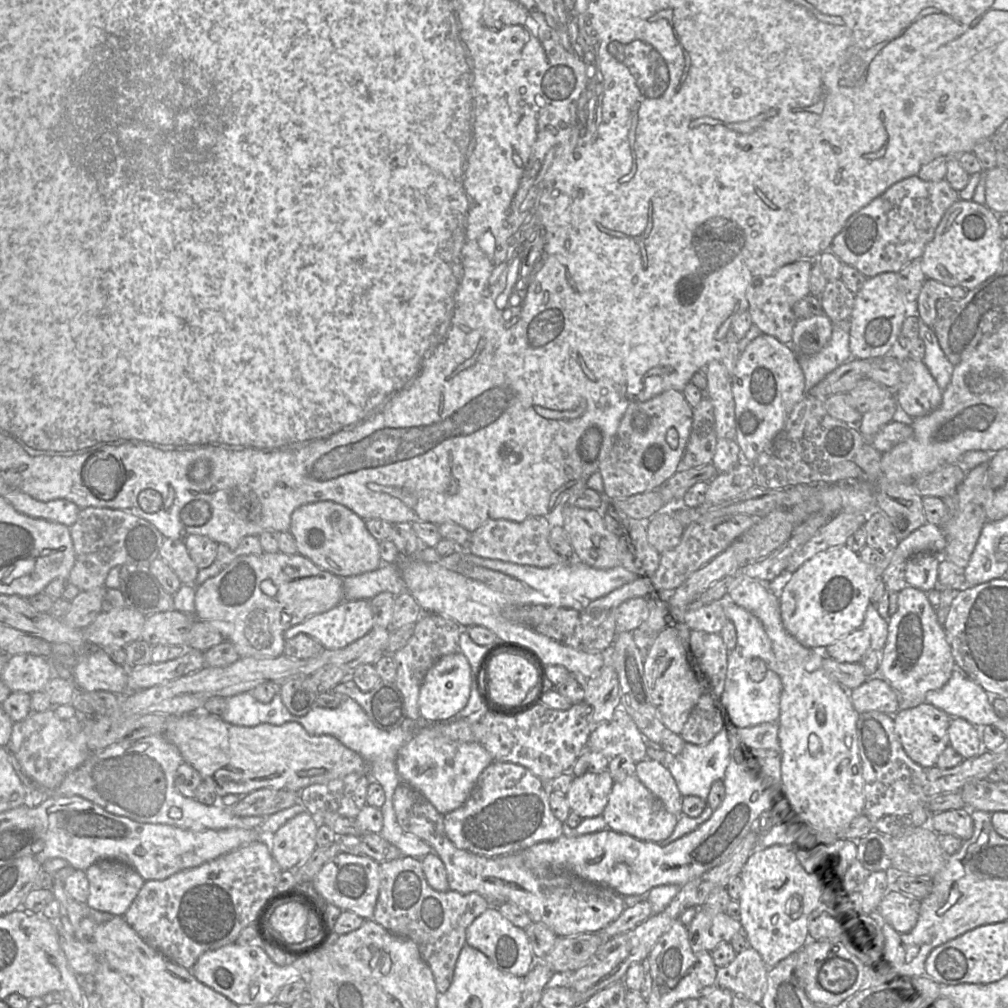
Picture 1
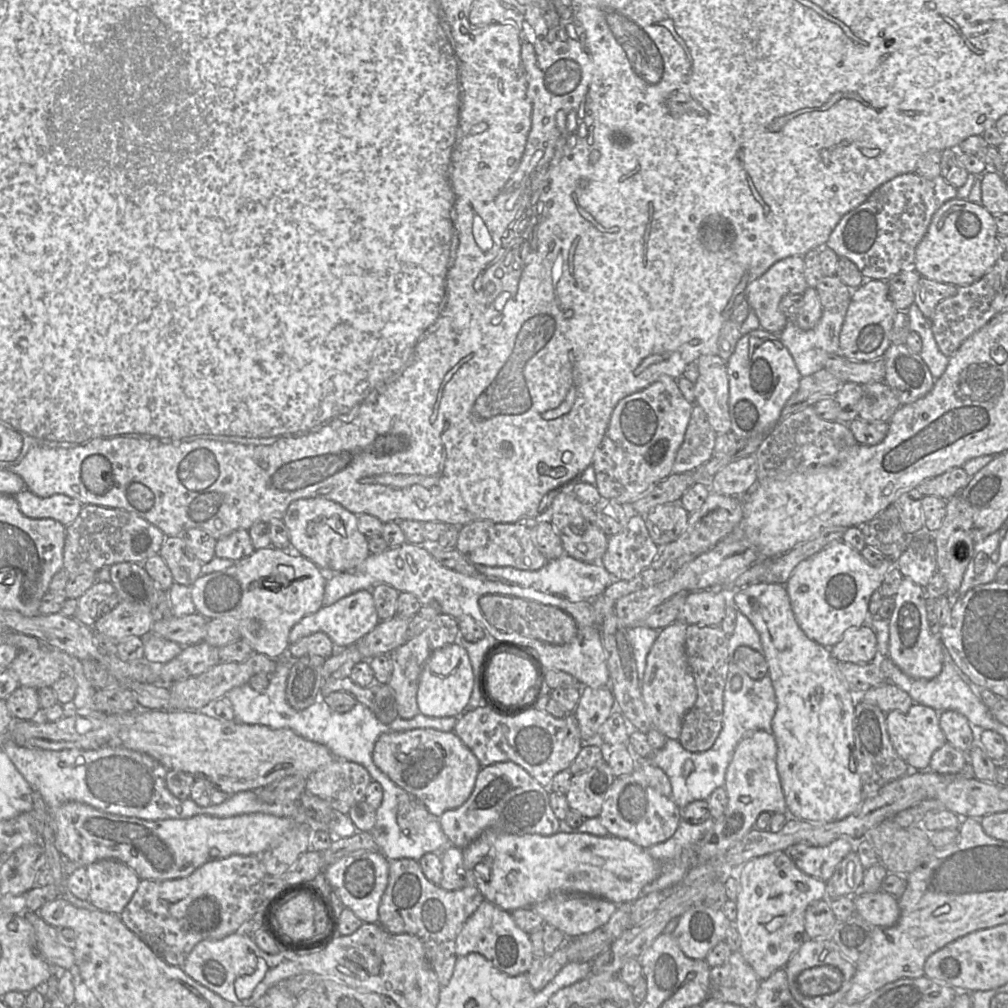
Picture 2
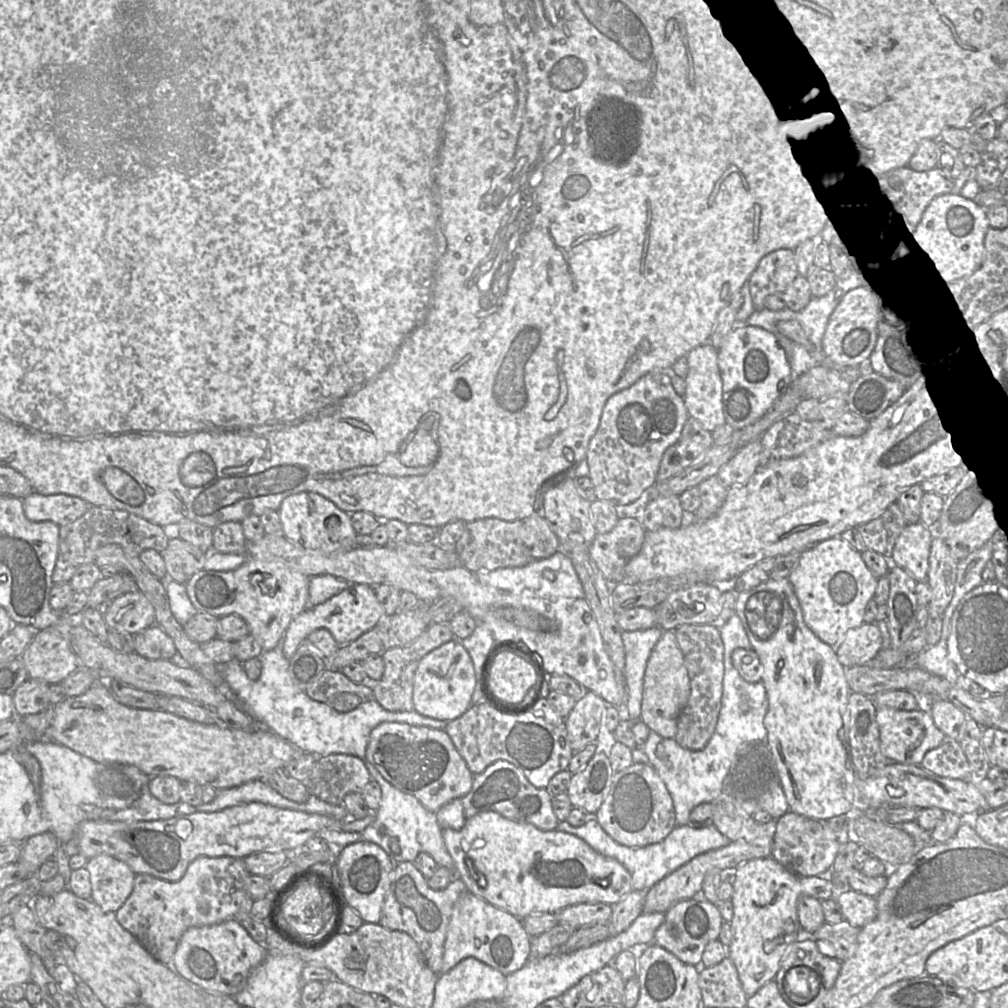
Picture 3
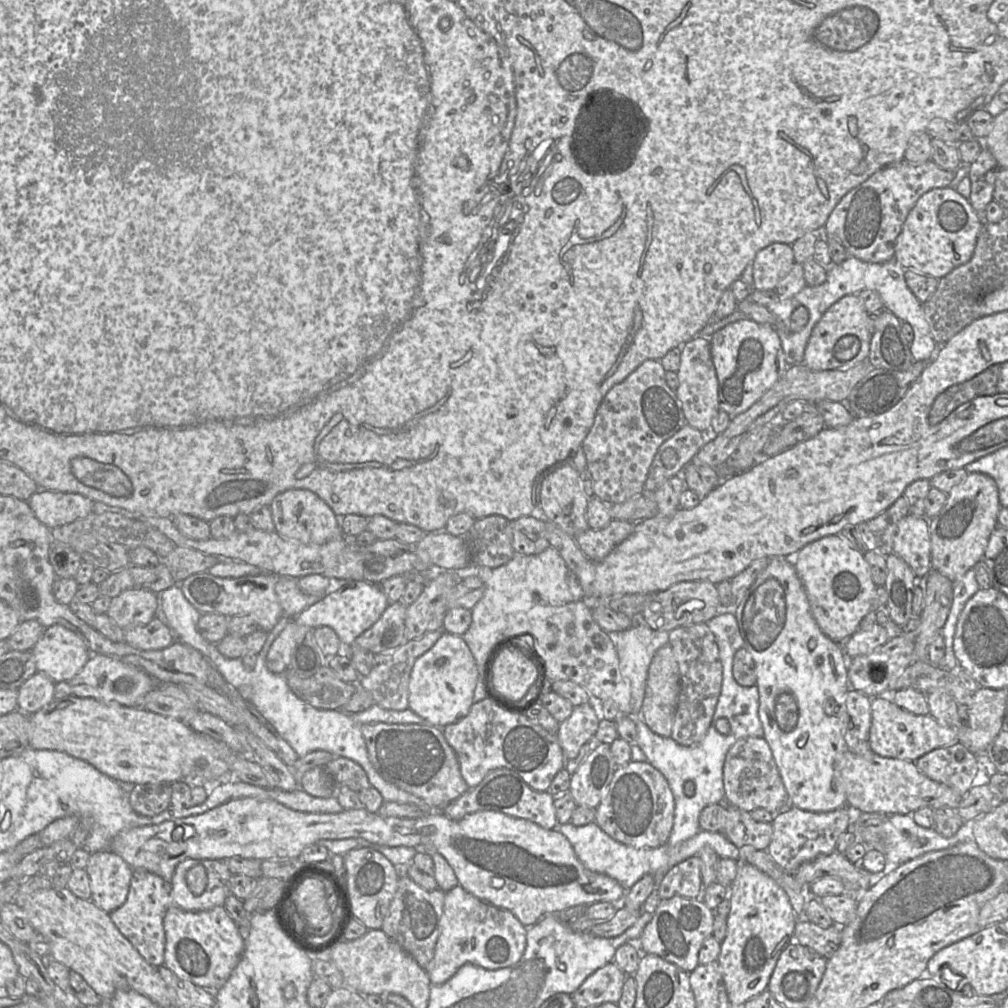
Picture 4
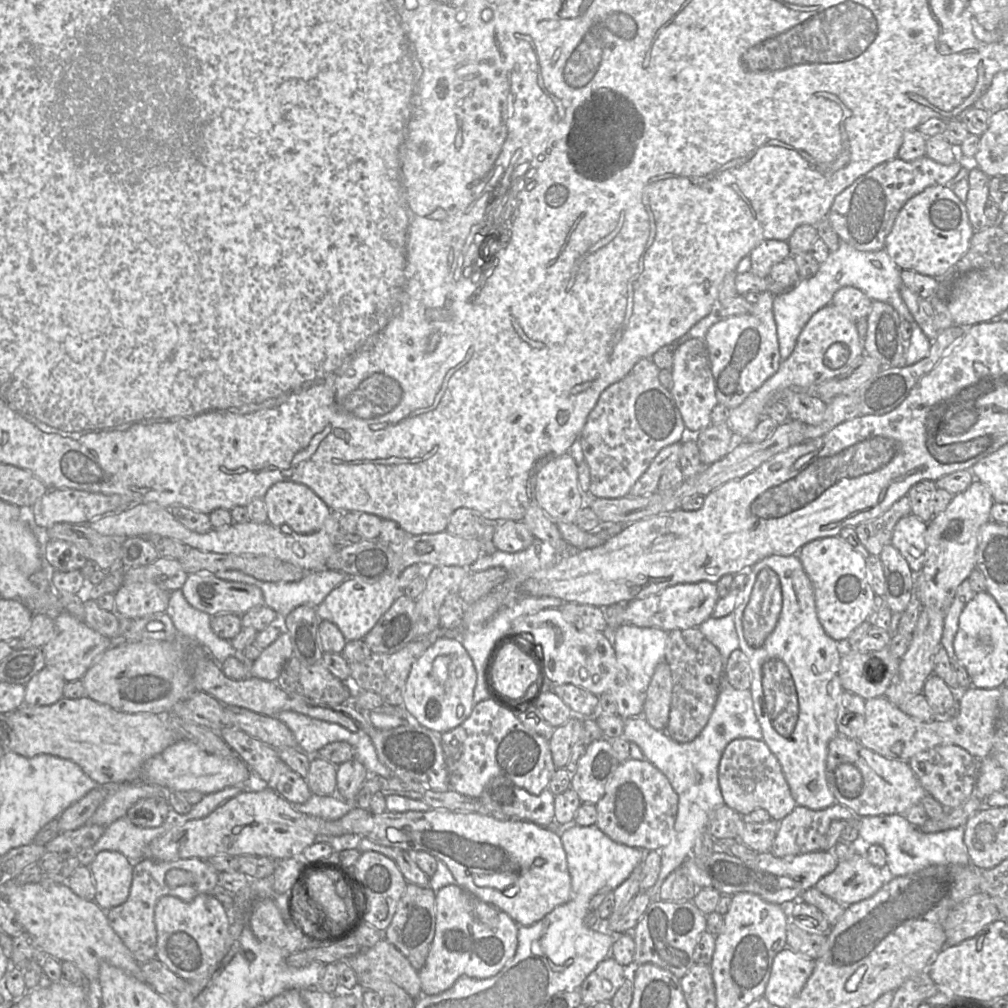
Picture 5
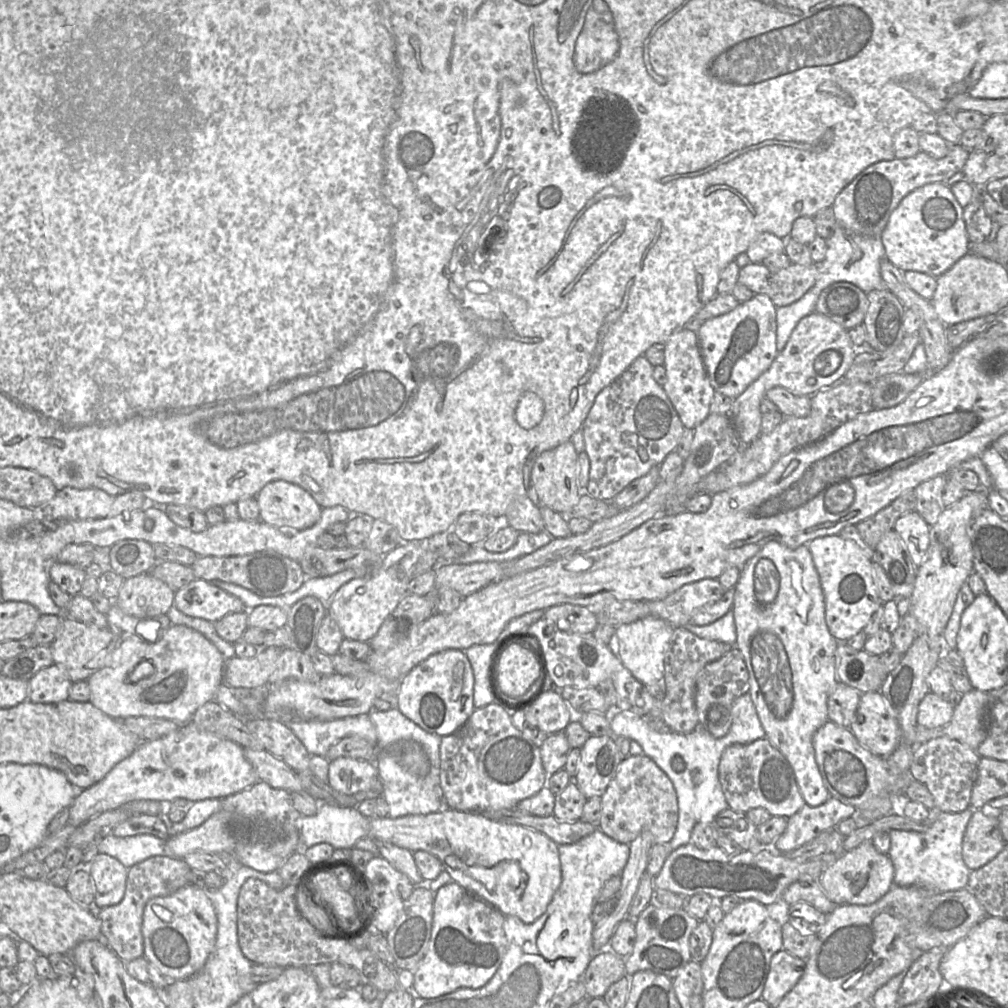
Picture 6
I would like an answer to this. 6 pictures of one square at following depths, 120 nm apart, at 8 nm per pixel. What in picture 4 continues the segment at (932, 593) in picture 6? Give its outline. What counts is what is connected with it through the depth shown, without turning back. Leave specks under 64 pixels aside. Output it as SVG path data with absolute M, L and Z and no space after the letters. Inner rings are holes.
M968 473L967 477L948 493L947 501L940 512L929 519L931 538L931 569L949 578L952 582L982 561L988 541L998 525L1001 509L999 492L992 477L983 473Z

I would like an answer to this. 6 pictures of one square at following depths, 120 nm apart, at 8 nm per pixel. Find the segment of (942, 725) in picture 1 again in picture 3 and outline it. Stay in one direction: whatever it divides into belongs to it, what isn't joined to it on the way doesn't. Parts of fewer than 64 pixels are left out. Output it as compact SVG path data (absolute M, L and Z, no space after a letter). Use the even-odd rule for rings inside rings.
M878 707L876 721L880 732L882 754L892 762L921 765L925 754L939 747L946 739L930 714L930 710L903 711L888 707Z

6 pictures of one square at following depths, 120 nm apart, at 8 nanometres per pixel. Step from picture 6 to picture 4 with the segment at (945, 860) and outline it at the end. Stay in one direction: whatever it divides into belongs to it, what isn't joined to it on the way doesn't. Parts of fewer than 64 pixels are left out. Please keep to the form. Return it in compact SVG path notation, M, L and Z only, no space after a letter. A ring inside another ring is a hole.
M890 815L881 824L883 854L886 861L891 863L891 865L899 866L925 853L947 849L962 842L974 841L973 821L964 822L954 836L945 838L937 833L934 828L926 829L917 825L911 815Z

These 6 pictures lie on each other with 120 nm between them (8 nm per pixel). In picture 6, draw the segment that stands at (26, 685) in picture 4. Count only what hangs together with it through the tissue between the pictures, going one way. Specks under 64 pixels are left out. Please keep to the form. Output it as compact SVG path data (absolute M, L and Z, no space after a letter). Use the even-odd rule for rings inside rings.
M57 664L42 668L29 680L28 700L34 703L58 703L69 699L72 681Z

